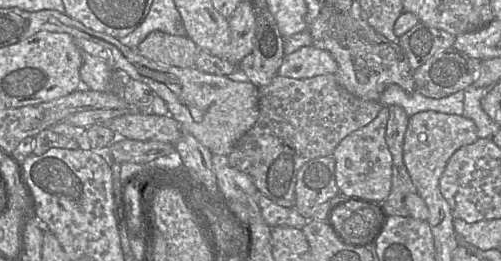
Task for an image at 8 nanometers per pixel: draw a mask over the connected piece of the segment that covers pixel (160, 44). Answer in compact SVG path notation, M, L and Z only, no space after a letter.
M151 32L136 48L137 52L162 65L194 67L197 46L188 36Z

